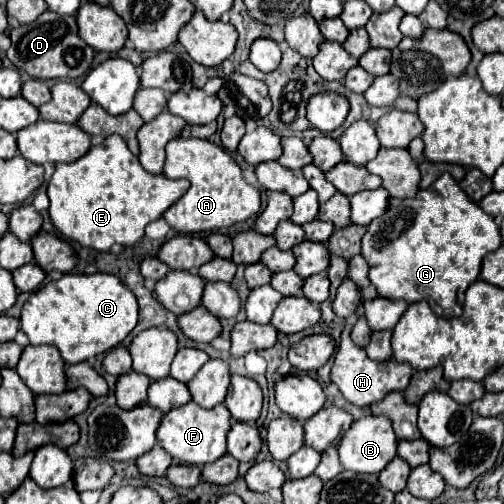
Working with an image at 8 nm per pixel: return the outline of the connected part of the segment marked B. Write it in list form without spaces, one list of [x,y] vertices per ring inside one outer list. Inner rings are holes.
[[[365,416],[351,424],[339,444],[339,462],[345,470],[359,474],[379,474],[397,454],[397,438],[391,428],[391,420],[385,416]]]

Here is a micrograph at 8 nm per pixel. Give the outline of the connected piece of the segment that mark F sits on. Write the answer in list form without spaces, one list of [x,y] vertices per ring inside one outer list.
[[[189,402],[181,408],[169,410],[163,416],[163,420],[157,428],[157,442],[173,456],[175,462],[203,466],[203,464],[219,460],[227,452],[225,436],[227,436],[229,428],[231,428],[231,414],[227,412],[225,404],[217,404],[215,408],[205,410],[199,404]]]

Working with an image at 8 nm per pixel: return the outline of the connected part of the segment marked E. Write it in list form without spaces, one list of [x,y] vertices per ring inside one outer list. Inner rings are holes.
[[[109,136],[103,144],[91,146],[79,160],[55,164],[55,172],[47,184],[47,196],[51,200],[49,214],[55,228],[65,238],[85,248],[107,252],[111,244],[137,244],[145,234],[145,226],[161,218],[187,188],[189,180],[169,180],[163,174],[145,172],[123,138]]]

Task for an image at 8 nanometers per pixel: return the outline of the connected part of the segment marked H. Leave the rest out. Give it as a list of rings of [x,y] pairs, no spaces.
[[[347,326],[341,334],[341,344],[338,346],[333,368],[331,368],[331,382],[337,384],[337,388],[345,396],[345,400],[355,406],[371,406],[373,402],[381,400],[389,392],[405,392],[405,388],[411,382],[413,368],[409,364],[399,364],[399,362],[397,364],[395,362],[379,364],[379,362],[367,358],[365,350],[355,346],[353,340],[349,338],[349,332],[351,332],[351,328]]]

